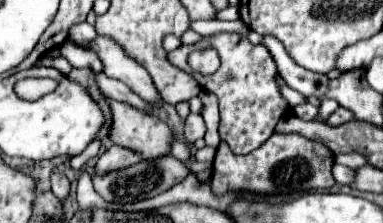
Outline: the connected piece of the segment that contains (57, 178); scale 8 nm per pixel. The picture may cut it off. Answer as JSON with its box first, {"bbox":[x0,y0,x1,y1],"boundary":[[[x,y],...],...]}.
{"bbox":[52,173,70,201],"boundary":[[[52,173],[52,193],[58,197],[58,201],[66,201],[70,193],[70,181],[62,173]]]}

